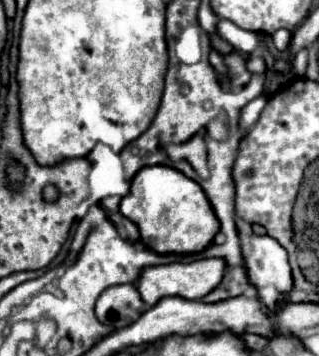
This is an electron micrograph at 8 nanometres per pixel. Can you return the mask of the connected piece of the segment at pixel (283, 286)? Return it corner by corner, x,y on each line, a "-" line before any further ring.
263,235
251,237
253,253
247,257
245,269
249,275
249,281
255,289
273,285
281,293
291,291
291,267
287,259
287,251
281,247
279,241

